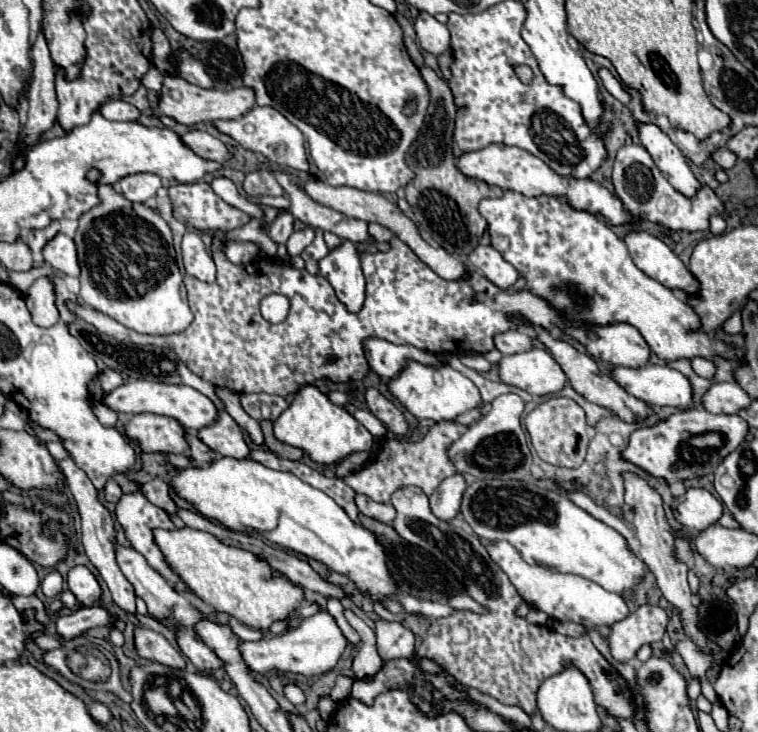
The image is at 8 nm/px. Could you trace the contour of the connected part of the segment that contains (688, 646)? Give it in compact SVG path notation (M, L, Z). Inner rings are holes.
M682 639L676 645L676 651L682 655L682 659L690 671L688 695L690 695L690 701L694 701L700 691L700 681L706 677L706 671L710 669L710 659L706 659L706 655L702 655L702 651L698 651L694 647L694 643L690 643L690 639Z

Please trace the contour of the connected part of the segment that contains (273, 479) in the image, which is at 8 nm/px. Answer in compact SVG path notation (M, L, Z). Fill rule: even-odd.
M220 457L208 467L176 469L170 487L198 513L240 533L256 533L294 553L324 563L336 573L348 575L356 587L380 601L396 591L386 567L386 555L374 533L354 525L342 507L320 489L300 481L294 473L282 473L250 459Z

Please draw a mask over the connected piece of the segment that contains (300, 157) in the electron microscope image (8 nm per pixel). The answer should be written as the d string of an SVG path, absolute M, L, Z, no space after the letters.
M252 107L246 115L232 121L214 121L222 133L236 139L242 147L264 155L270 163L294 169L294 171L308 171L308 159L304 149L304 137L296 125L292 125L280 111L272 107Z

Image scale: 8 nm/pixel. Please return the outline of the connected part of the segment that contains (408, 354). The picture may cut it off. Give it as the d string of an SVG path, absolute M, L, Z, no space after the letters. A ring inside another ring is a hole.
M368 337L364 341L364 357L374 373L380 377L394 377L406 361L418 361L424 365L442 365L442 359L430 351L418 349L414 345L394 345L390 341L382 341L378 337Z

